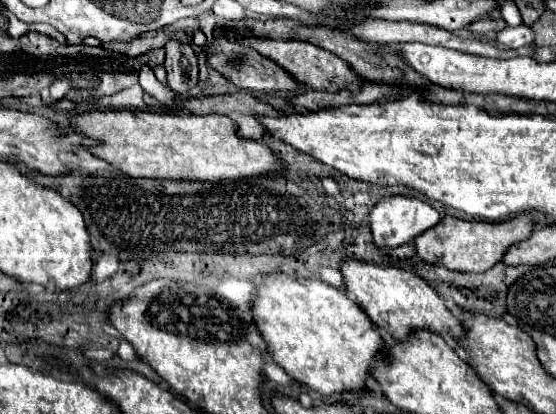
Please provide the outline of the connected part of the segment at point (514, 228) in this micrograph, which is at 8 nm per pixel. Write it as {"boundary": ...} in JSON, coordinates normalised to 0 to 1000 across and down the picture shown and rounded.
{"boundary":[[[941,514],[930,519],[923,529],[912,534],[833,534],[833,529],[818,529],[818,524],[797,524],[779,553],[757,563],[757,572],[746,577],[746,601],[750,616],[761,630],[772,630],[779,640],[800,640],[804,650],[822,650],[822,655],[836,655],[836,659],[865,659],[883,650],[890,635],[897,635],[908,616],[908,606],[933,587],[944,582],[944,572],[951,572],[962,553],[962,529],[955,514]]]}

